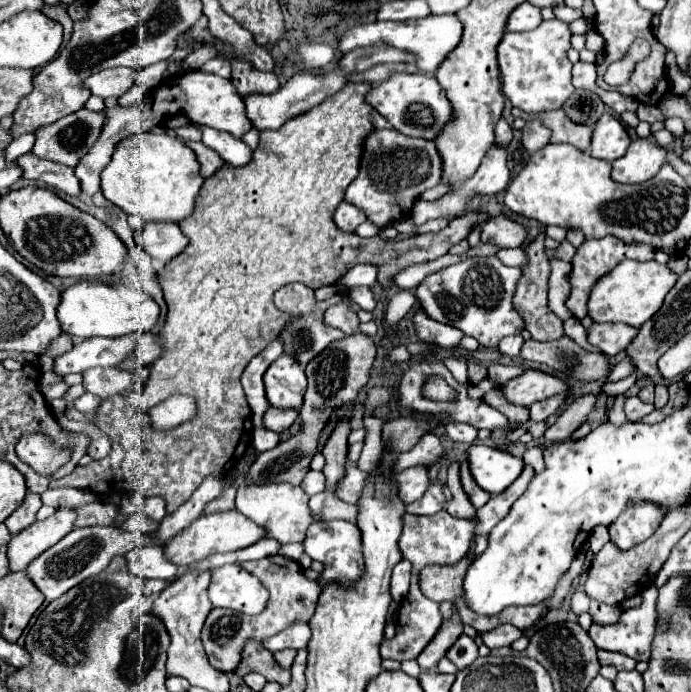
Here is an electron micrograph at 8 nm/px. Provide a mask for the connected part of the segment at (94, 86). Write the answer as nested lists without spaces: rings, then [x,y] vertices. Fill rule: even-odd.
[[[107,68],[101,70],[85,80],[85,86],[91,94],[109,98],[109,96],[123,96],[135,84],[137,72],[131,68]]]

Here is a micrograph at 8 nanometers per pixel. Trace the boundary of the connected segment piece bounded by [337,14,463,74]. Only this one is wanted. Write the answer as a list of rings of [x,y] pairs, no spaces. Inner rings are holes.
[[[429,14],[427,18],[419,20],[407,20],[407,22],[371,22],[371,24],[359,24],[353,26],[343,34],[343,38],[337,44],[337,50],[341,54],[347,54],[355,48],[367,48],[375,44],[387,44],[399,50],[405,50],[415,56],[415,64],[421,72],[425,74],[435,74],[439,64],[445,60],[445,56],[459,44],[463,34],[461,22],[453,14],[443,14],[443,16],[433,16]]]

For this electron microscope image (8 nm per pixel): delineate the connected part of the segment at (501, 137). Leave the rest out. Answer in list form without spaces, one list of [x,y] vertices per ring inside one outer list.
[[[501,116],[501,120],[495,124],[495,140],[499,140],[499,142],[509,142],[509,140],[513,140],[513,130],[511,130],[511,126],[507,124],[507,120]]]

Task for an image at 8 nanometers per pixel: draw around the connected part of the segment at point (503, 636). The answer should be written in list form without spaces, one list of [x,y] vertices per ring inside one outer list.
[[[501,624],[497,626],[495,630],[489,630],[489,632],[483,632],[481,638],[483,638],[483,644],[489,646],[489,648],[497,648],[497,646],[511,646],[517,638],[521,638],[523,632],[519,632],[515,626],[511,624]]]

